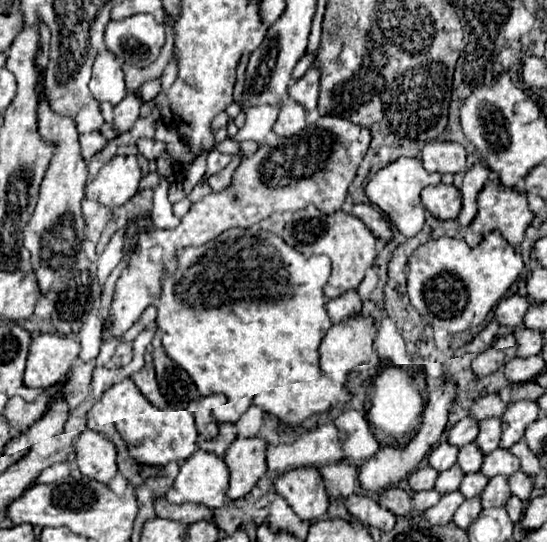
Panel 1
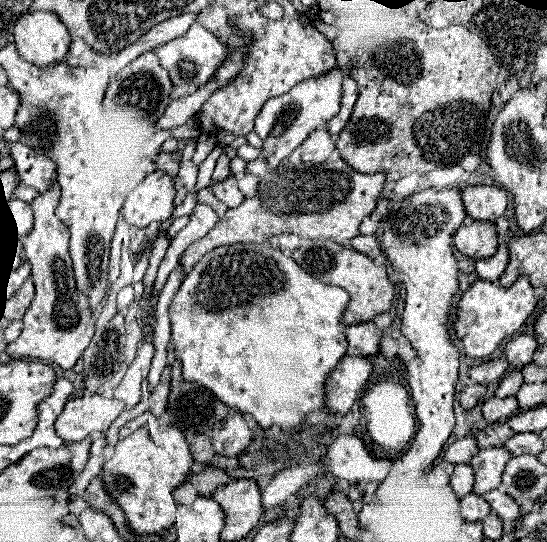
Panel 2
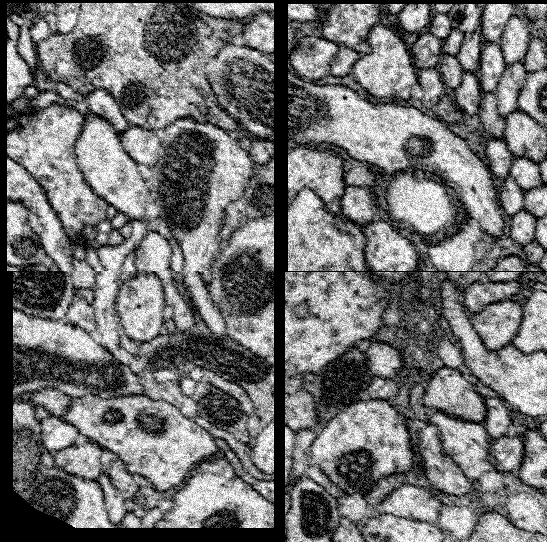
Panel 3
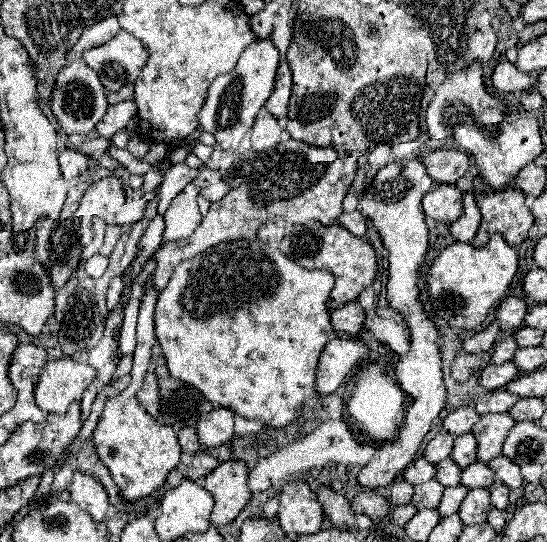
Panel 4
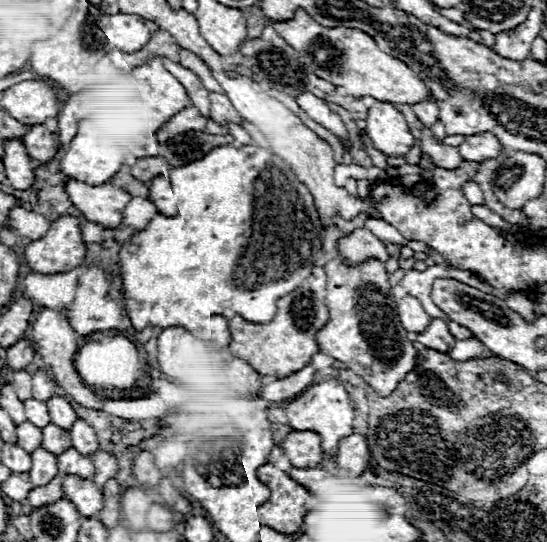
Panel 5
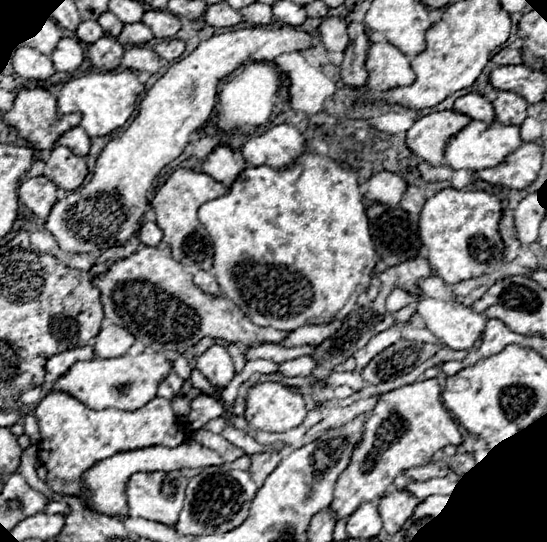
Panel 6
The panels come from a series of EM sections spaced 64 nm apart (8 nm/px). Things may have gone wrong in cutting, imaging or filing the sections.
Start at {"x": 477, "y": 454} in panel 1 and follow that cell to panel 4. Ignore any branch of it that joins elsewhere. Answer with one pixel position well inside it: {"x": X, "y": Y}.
{"x": 447, "y": 474}

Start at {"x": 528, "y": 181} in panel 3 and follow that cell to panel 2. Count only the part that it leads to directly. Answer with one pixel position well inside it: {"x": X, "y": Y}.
{"x": 461, "y": 482}

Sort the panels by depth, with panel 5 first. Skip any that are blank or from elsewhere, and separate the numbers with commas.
5, 1, 4, 2, 6, 3

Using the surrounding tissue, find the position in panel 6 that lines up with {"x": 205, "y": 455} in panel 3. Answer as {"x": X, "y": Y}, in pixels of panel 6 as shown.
{"x": 436, "y": 391}

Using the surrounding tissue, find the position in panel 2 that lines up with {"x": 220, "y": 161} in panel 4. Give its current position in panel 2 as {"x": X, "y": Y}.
{"x": 267, "y": 167}

